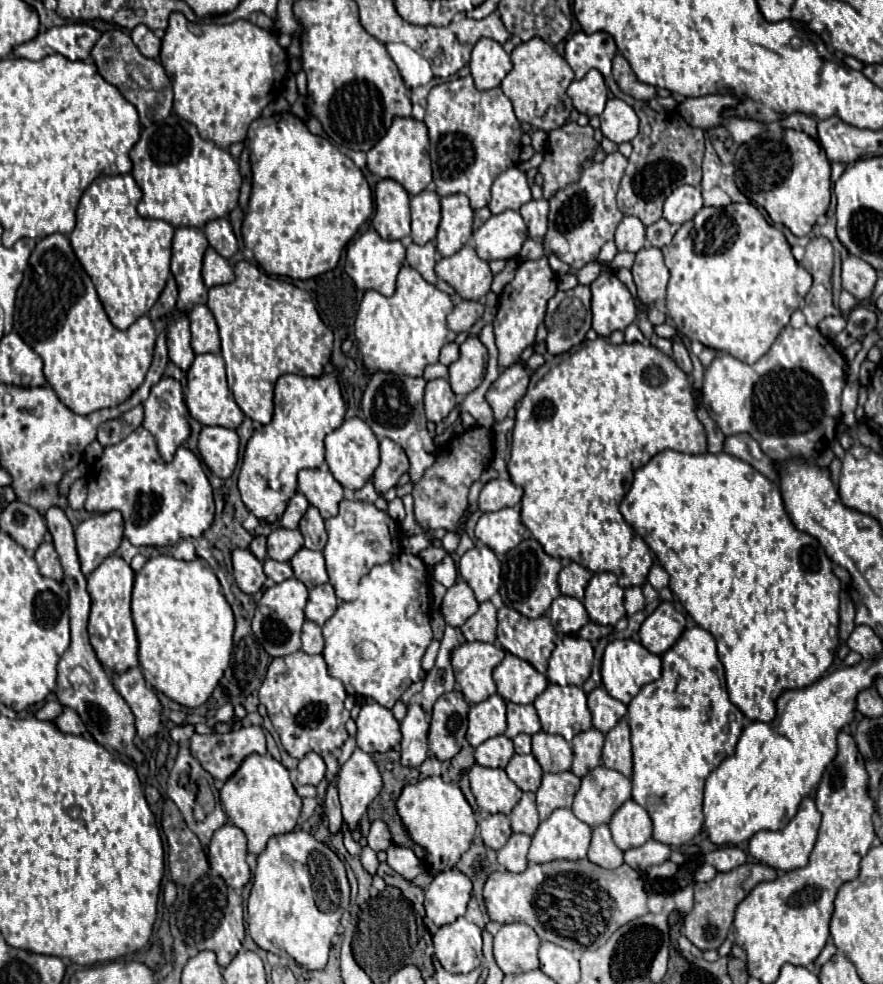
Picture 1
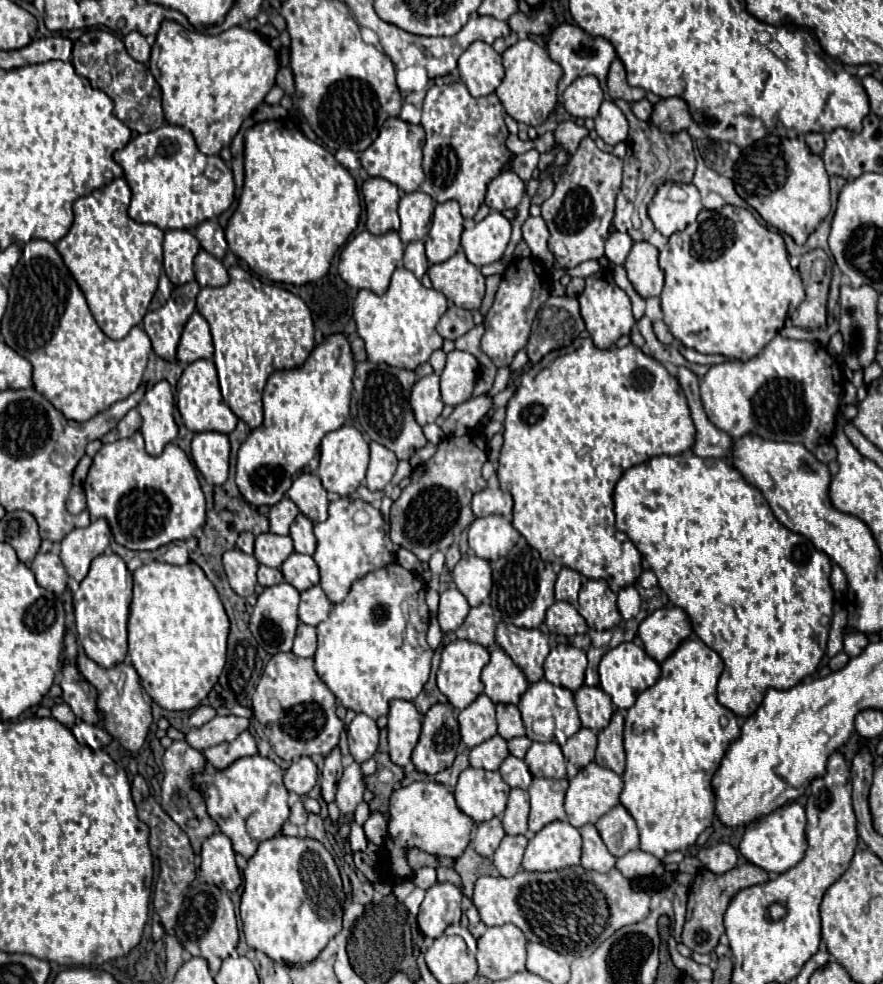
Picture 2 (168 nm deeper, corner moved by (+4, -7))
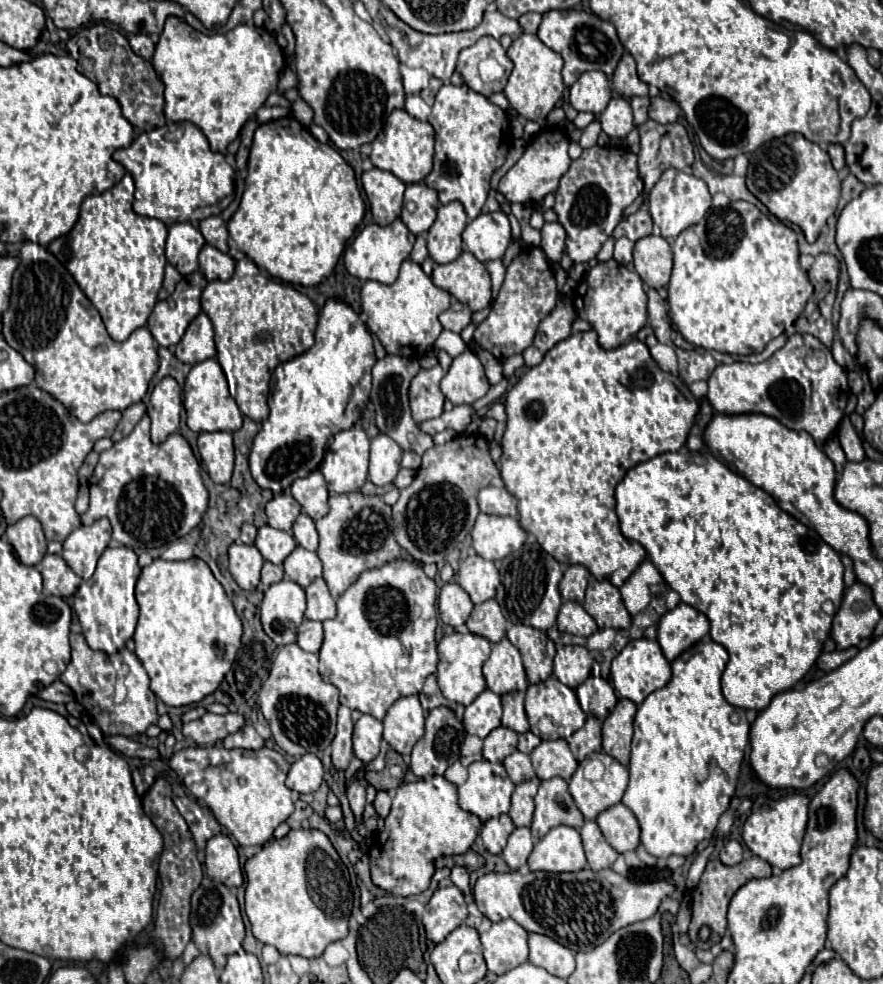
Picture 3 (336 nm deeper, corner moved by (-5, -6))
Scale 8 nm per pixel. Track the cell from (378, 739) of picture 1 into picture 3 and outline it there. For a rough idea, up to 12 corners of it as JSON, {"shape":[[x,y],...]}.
{"shape":[[362,715],[354,725],[354,755],[370,763],[380,753],[382,721]]}

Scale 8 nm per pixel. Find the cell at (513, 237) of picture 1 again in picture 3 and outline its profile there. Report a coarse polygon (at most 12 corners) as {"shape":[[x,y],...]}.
{"shape":[[502,211],[480,213],[462,233],[478,261],[502,259],[512,241]]}

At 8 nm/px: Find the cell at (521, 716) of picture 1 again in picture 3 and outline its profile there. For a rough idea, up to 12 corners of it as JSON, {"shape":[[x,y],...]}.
{"shape":[[524,693],[502,695],[502,725],[530,731]]}

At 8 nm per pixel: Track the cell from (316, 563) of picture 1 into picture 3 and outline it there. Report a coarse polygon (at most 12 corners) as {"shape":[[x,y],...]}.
{"shape":[[296,547],[284,561],[286,577],[308,587],[322,577],[316,553]]}

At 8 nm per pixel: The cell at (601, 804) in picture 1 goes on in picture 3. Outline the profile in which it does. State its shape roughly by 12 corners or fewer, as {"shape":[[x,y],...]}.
{"shape":[[596,753],[606,773],[588,781],[582,767],[570,779],[570,795],[584,819],[622,801],[628,769]]}

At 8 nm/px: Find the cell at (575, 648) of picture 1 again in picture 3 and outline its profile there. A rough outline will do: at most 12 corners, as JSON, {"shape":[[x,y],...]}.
{"shape":[[564,645],[554,675],[576,689],[590,677],[594,659],[586,647]]}

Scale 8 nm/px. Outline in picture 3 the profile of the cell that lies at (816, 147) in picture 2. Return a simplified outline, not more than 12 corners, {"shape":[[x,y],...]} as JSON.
{"shape":[[838,143],[828,145],[832,165],[836,171],[846,165],[844,149]]}

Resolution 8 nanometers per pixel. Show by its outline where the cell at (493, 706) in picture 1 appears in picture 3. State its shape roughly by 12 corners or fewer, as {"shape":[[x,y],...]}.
{"shape":[[486,689],[466,707],[462,723],[484,739],[500,727],[500,695]]}

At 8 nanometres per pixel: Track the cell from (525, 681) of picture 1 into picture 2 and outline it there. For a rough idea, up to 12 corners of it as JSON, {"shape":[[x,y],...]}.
{"shape":[[499,646],[481,672],[495,704],[519,704],[525,674]]}

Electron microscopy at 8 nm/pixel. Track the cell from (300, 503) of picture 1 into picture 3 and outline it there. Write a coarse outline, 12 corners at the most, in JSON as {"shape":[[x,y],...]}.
{"shape":[[284,493],[266,505],[268,525],[292,531],[300,503]]}

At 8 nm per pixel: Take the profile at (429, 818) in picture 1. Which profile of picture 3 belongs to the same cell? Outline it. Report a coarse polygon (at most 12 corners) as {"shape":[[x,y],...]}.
{"shape":[[440,775],[394,791],[372,881],[430,883],[434,859],[470,849],[482,821]]}

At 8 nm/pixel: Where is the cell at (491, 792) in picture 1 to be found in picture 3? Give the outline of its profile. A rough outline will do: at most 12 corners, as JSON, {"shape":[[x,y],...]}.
{"shape":[[476,761],[458,787],[460,807],[482,821],[510,809],[502,763]]}

